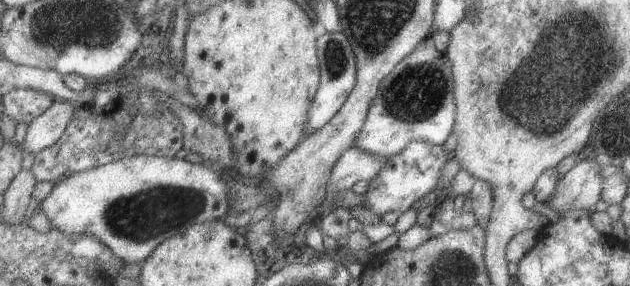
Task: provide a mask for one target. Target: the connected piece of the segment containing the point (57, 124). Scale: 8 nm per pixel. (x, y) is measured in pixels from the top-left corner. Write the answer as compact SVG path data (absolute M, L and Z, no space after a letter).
M57 99L57 102L42 116L28 125L22 151L26 150L36 155L44 149L57 145L73 119L75 106L75 103L60 103Z

